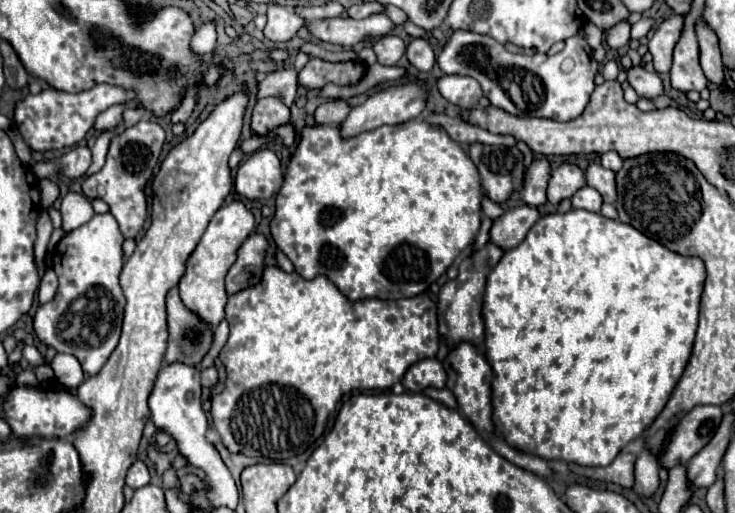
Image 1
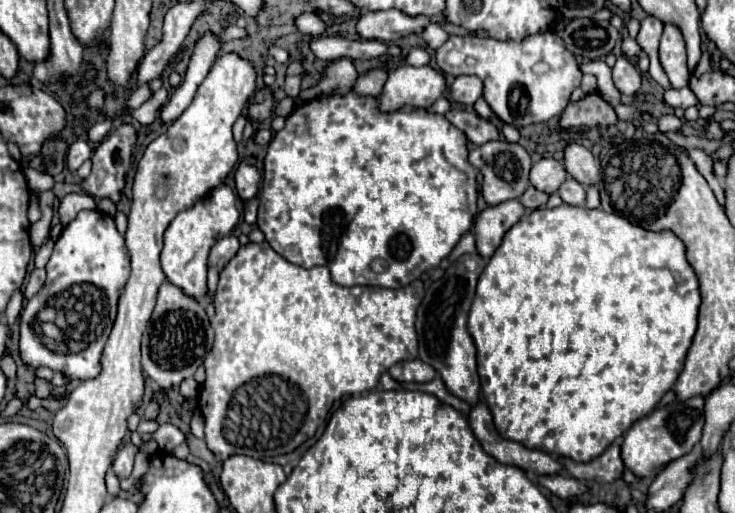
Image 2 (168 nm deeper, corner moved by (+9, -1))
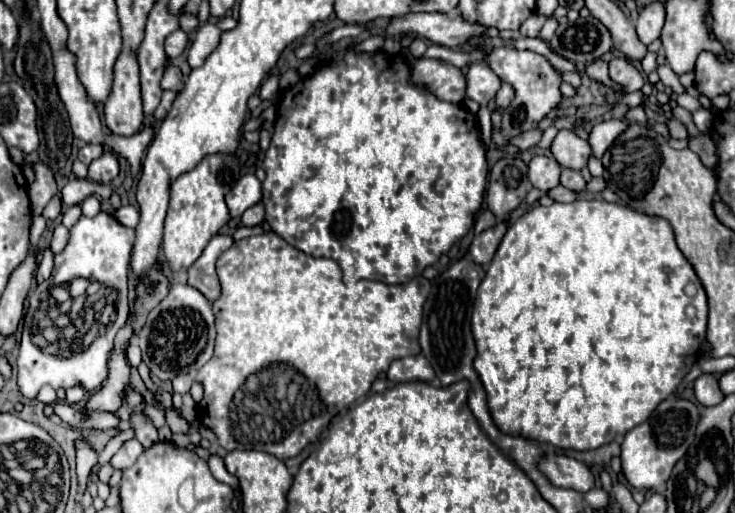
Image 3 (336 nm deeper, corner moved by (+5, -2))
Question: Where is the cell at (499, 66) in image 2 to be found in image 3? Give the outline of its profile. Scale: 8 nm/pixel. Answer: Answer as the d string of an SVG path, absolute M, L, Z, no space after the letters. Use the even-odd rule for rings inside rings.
M497 47L491 49L489 53L489 67L497 69L497 75L501 81L507 81L513 85L513 89L517 91L517 97L513 99L513 103L501 111L501 127L493 129L491 133L491 143L495 147L505 147L511 137L517 137L529 129L535 129L539 125L539 121L561 103L561 91L559 85L561 81L561 73L555 71L551 67L551 63L533 51L517 51L511 47Z

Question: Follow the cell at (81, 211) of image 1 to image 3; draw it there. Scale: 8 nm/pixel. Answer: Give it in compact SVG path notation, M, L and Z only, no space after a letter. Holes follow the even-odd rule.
M87 197L83 203L81 203L81 209L83 209L83 215L87 215L87 217L93 217L93 215L97 215L99 211L101 211L101 205L99 205L99 199L97 197Z

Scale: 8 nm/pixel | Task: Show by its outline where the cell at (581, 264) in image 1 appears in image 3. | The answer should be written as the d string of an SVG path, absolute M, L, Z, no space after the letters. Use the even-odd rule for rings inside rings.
M577 199L573 203L553 203L551 207L535 205L523 217L519 217L513 225L509 225L495 257L487 269L485 279L479 285L479 293L473 307L473 337L477 345L475 369L483 381L487 391L487 403L495 425L509 435L523 435L529 439L537 439L539 443L551 443L561 449L597 449L617 435L625 435L635 425L643 423L655 407L665 401L681 379L689 373L691 365L697 361L697 353L701 343L705 341L707 327L707 295L705 289L695 275L691 263L679 251L675 243L673 229L667 219L657 215L645 215L639 211L631 211L631 207L607 203L603 199ZM691 283L691 295L687 295L685 287Z

